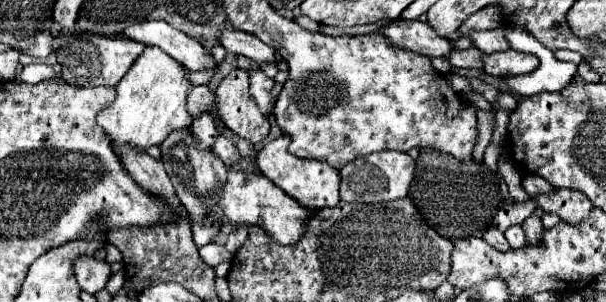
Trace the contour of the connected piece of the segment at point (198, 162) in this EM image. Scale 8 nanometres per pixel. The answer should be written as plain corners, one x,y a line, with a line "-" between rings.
188,127
186,129
176,129
174,133
170,133
170,137
166,137
166,141
160,145
160,151
162,151
164,169
170,175
170,181
172,181
172,185
176,189
176,195
182,201
182,205
186,205
186,211
188,211
188,215
192,219
194,243
196,245
206,245
206,243
214,241
220,227
218,225
214,225
214,227
212,225
202,225
202,217
206,215
204,197
214,187
222,185
222,181
226,181
226,165
210,149
200,149
198,139
194,137
194,133

